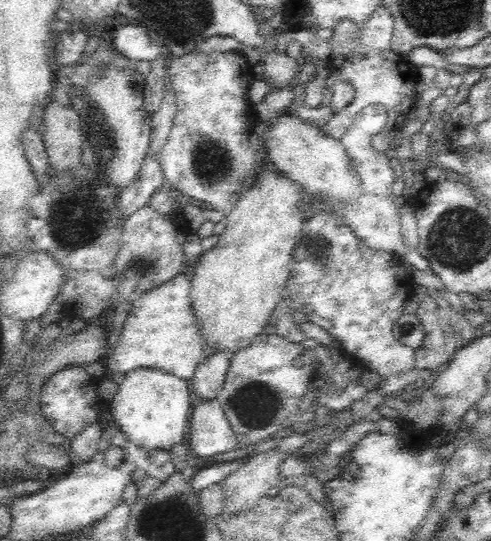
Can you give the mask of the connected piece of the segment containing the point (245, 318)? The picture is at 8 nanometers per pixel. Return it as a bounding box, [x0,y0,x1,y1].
[190,173,307,353]

